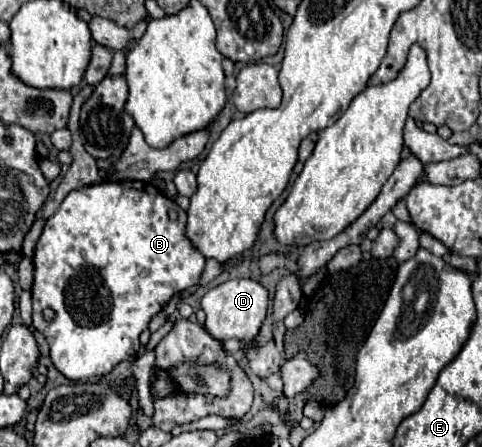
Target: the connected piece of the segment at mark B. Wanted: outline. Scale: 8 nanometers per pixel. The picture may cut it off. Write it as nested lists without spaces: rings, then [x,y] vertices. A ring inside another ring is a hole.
[[[103,181],[97,185],[75,189],[63,199],[57,213],[47,219],[45,229],[39,237],[39,243],[35,247],[35,255],[33,255],[33,263],[35,263],[35,281],[33,281],[33,289],[31,289],[31,293],[33,293],[33,325],[39,333],[45,335],[49,349],[51,349],[51,359],[53,359],[53,363],[61,375],[65,375],[71,381],[85,381],[91,377],[107,375],[121,361],[135,357],[141,349],[139,335],[147,329],[151,317],[155,313],[159,313],[175,293],[181,293],[181,291],[185,291],[197,283],[197,279],[205,267],[205,259],[201,257],[201,253],[197,253],[197,249],[193,249],[193,245],[189,245],[189,239],[185,239],[185,219],[187,219],[187,215],[177,203],[167,199],[155,185],[145,183],[145,181],[111,181],[111,183]],[[169,209],[175,209],[179,213],[177,221],[169,219],[169,215],[167,215]],[[77,281],[81,283],[83,293],[77,293]],[[47,307],[55,311],[55,317],[51,321],[47,321],[43,317],[43,309],[47,309]]]

